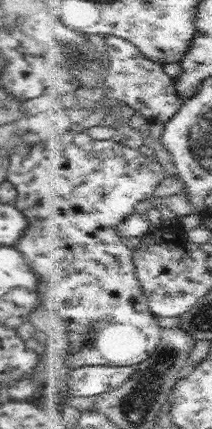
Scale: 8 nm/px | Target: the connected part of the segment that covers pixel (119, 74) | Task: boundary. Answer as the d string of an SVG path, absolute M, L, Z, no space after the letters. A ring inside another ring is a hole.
M112 35L106 43L112 58L106 77L108 97L126 102L157 125L166 125L184 107L185 100L178 93L175 78L166 73L165 63L150 59L129 39Z

